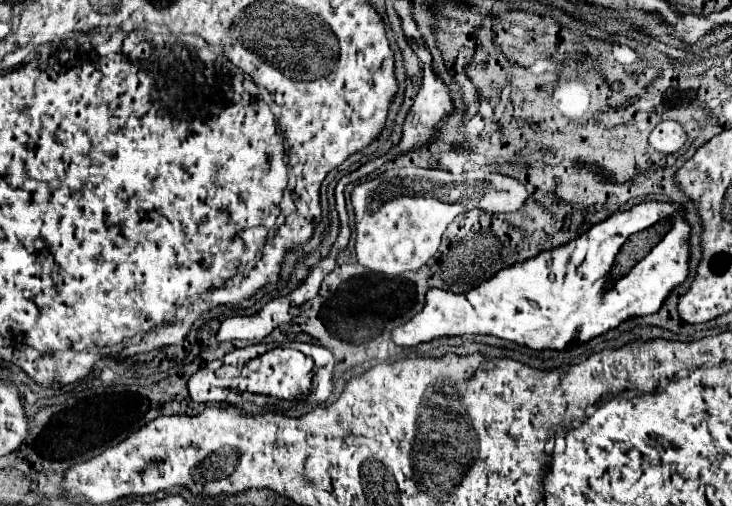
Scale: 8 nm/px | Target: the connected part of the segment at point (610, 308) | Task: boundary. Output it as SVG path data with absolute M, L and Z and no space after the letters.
M646 201L610 215L604 223L590 227L586 235L562 247L542 251L542 255L526 259L526 263L500 269L494 277L466 293L432 287L426 293L424 309L392 331L394 343L414 347L442 335L488 333L530 349L566 349L618 327L628 317L652 315L688 279L688 239L692 229L686 217L676 217L666 237L626 275L616 277L614 265L618 251L630 235L670 217L672 211L684 213L684 205Z

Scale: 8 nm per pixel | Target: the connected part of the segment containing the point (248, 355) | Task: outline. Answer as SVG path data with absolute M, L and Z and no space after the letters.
M244 347L244 349L234 349L222 359L208 363L204 369L200 369L190 377L188 381L190 397L196 403L226 403L222 401L222 397L228 391L234 391L232 379L238 377L242 367L256 355L260 355L258 347Z

